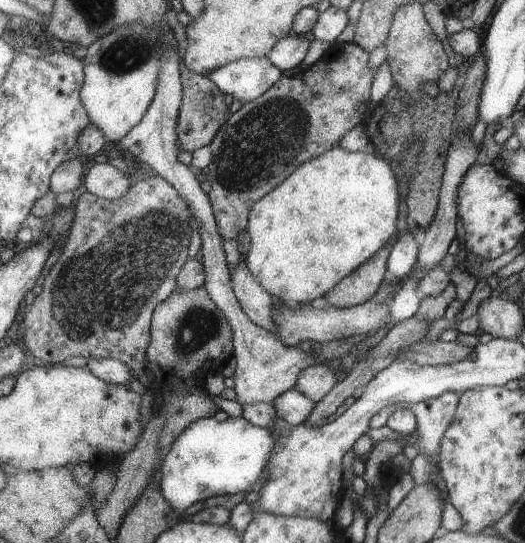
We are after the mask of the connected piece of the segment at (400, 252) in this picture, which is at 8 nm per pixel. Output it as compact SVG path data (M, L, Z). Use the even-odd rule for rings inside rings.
M407 230L397 233L397 241L391 246L386 259L386 270L399 277L409 276L416 262L418 245L416 237Z

